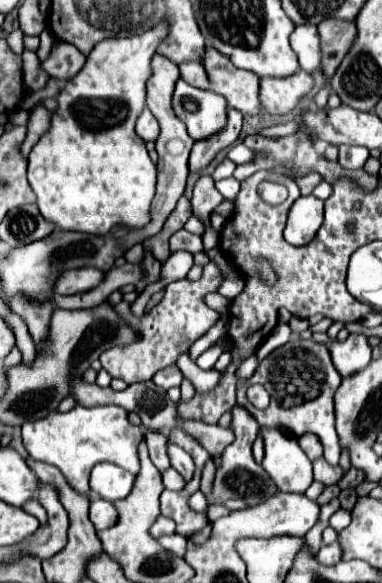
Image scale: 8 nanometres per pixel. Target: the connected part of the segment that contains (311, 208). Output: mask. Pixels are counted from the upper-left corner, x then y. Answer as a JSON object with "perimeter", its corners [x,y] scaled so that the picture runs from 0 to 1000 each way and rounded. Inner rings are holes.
{"perimeter":[[[785,336],[754,364],[754,384],[743,395],[749,415],[770,422],[796,422],[817,415],[843,377],[848,377],[848,346],[832,343],[827,336]]]}

